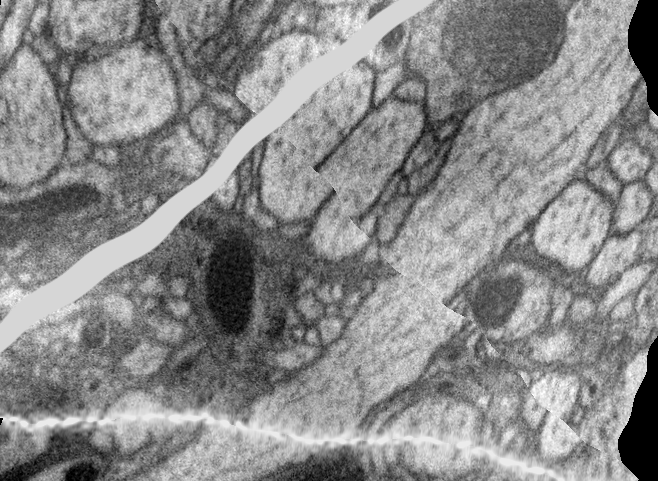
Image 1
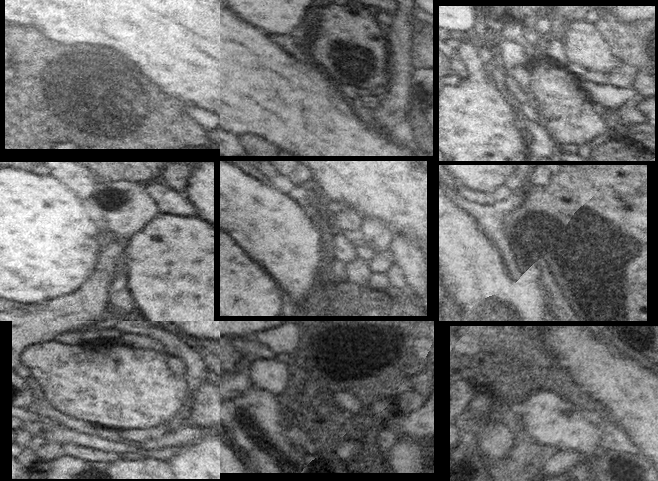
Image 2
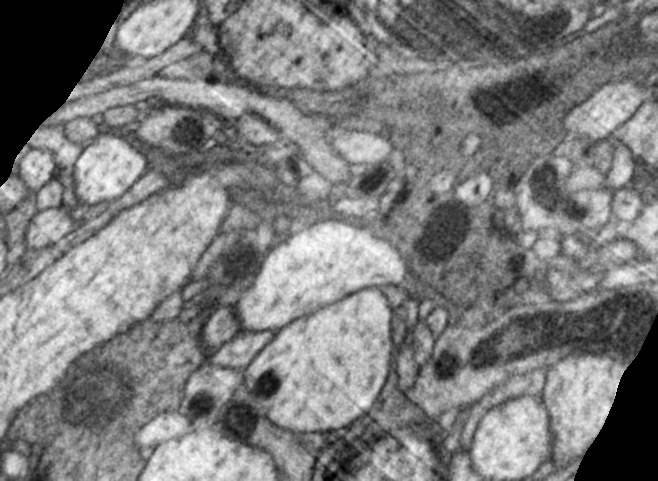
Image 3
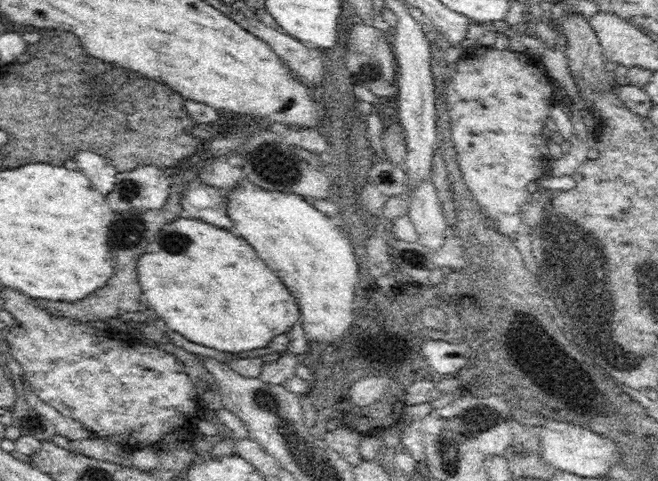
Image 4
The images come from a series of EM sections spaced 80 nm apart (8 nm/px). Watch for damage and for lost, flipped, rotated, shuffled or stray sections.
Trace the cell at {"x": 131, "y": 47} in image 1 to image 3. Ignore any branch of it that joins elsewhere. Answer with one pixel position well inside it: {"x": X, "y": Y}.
{"x": 510, "y": 444}

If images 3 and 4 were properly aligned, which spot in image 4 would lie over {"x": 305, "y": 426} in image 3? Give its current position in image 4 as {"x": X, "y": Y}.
{"x": 149, "y": 291}

